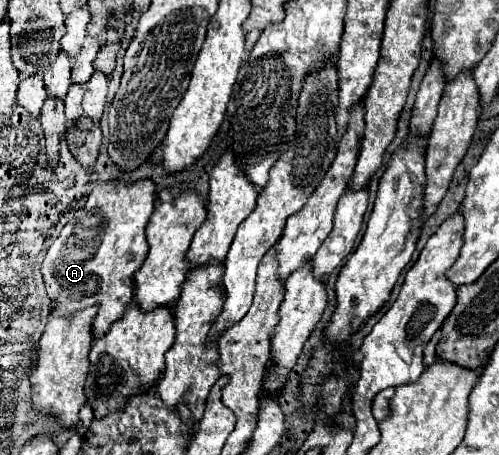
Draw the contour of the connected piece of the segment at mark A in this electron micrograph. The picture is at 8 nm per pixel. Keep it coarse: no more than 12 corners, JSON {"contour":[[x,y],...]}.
{"contour":[[154,182],[92,190],[40,268],[58,316],[134,298]]}

